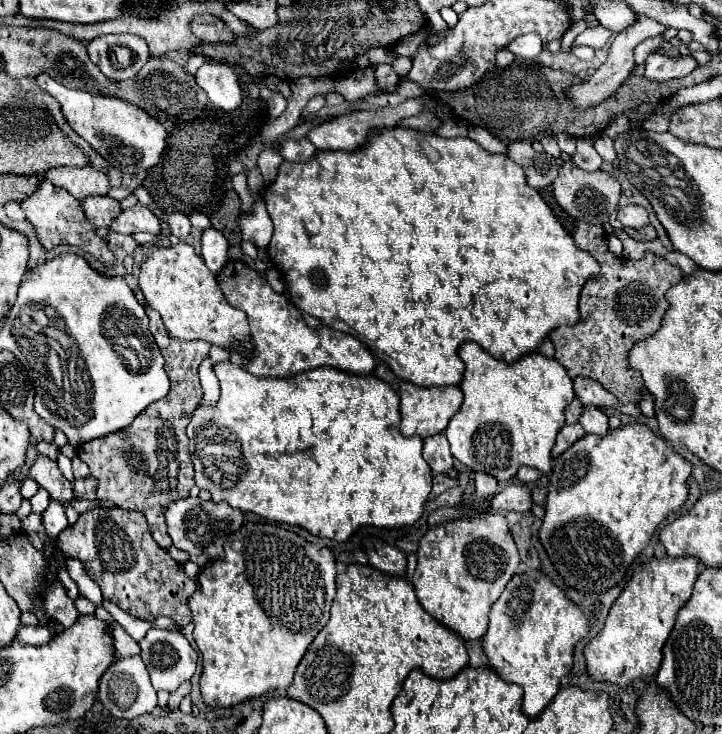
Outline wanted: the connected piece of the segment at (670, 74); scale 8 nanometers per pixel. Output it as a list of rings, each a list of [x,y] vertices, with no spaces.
[[[650,54],[646,58],[646,78],[650,80],[674,80],[674,78],[682,78],[688,76],[694,68],[698,68],[698,62],[692,56],[664,56],[664,54]]]

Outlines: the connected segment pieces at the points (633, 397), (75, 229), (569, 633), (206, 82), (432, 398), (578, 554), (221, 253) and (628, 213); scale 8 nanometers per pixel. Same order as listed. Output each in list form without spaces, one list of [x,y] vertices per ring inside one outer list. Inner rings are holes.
[[[578,220],[574,224],[572,238],[578,248],[590,252],[598,260],[600,274],[590,278],[580,290],[578,324],[558,326],[550,332],[550,340],[556,348],[554,358],[568,370],[570,378],[594,378],[622,404],[638,402],[644,380],[640,378],[642,374],[638,370],[630,368],[628,354],[638,340],[658,330],[662,316],[668,308],[664,294],[670,286],[682,280],[682,272],[652,252],[646,252],[646,256],[638,262],[614,256],[608,250],[606,232],[602,226]]]
[[[42,180],[38,192],[34,192],[34,196],[28,196],[28,200],[22,200],[22,208],[26,212],[28,222],[36,228],[40,244],[46,250],[50,250],[50,248],[54,248],[58,244],[72,244],[72,246],[78,246],[80,250],[92,254],[96,260],[100,260],[104,264],[114,262],[114,256],[106,248],[106,242],[100,236],[96,236],[94,226],[86,220],[82,208],[80,208],[80,202],[72,194],[68,194],[66,190],[56,188],[48,180]]]
[[[540,570],[516,574],[504,588],[490,612],[488,632],[482,636],[484,652],[490,666],[506,680],[524,688],[522,710],[536,718],[556,696],[560,678],[570,672],[574,646],[590,630],[586,614],[568,600],[566,592],[558,588]]]
[[[210,60],[202,64],[194,76],[198,88],[206,92],[208,100],[216,108],[232,112],[242,104],[242,90],[238,84],[238,76],[230,66]]]
[[[402,382],[400,384],[400,414],[402,414],[400,432],[402,432],[402,436],[426,438],[426,436],[442,432],[448,426],[448,420],[458,412],[462,398],[464,396],[462,396],[462,390],[458,386],[426,388],[426,386],[418,386],[412,382]]]
[[[638,422],[610,430],[606,436],[586,434],[578,444],[572,444],[562,456],[558,456],[548,484],[540,540],[566,584],[590,594],[616,586],[624,578],[632,560],[646,548],[660,522],[684,506],[690,474],[692,464],[676,454],[668,440]]]
[[[206,228],[206,230],[202,232],[200,244],[202,244],[202,258],[204,258],[206,266],[208,266],[214,274],[218,274],[218,272],[222,270],[222,266],[226,264],[226,260],[228,260],[228,256],[226,256],[226,252],[228,252],[228,242],[226,242],[226,238],[224,238],[218,230]]]
[[[634,204],[620,206],[618,208],[618,220],[622,222],[622,226],[642,228],[648,224],[648,212],[642,206],[634,206]]]

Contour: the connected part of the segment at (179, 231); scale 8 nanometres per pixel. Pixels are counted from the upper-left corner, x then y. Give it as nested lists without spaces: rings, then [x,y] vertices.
[[[164,212],[160,220],[168,224],[168,228],[170,228],[170,236],[172,236],[174,240],[182,240],[182,238],[190,232],[188,216],[182,216],[180,212]]]

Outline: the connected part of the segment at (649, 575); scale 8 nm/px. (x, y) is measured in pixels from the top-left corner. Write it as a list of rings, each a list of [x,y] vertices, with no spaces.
[[[652,556],[636,566],[622,594],[612,604],[604,628],[584,648],[588,672],[594,680],[608,680],[626,688],[634,682],[634,678],[650,680],[658,672],[664,642],[674,628],[678,610],[692,596],[698,566],[700,564],[694,556],[678,556],[678,560],[670,560],[670,556]]]

